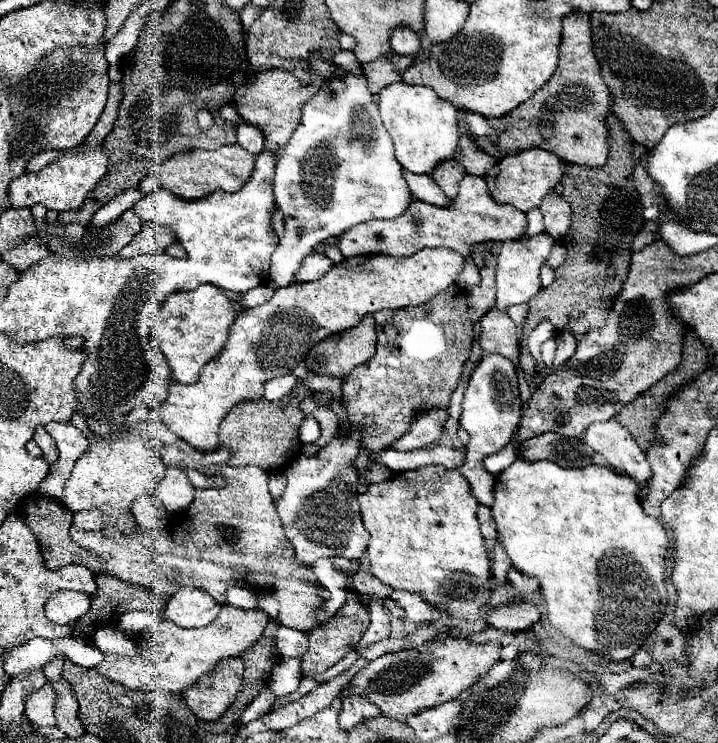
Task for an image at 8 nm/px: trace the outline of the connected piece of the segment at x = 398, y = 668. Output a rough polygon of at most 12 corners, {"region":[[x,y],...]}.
{"region":[[441,636],[385,654],[343,694],[399,722],[459,698],[497,642]]}

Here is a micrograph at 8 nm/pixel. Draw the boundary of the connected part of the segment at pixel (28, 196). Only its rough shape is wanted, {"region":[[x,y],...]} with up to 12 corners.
{"region":[[103,146],[67,150],[9,184],[11,208],[77,210],[107,172]]}

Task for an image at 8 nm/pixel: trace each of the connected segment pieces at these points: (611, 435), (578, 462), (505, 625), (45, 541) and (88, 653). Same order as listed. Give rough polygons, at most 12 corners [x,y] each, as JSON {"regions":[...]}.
{"regions":[[[613,418],[583,440],[641,488],[651,466],[625,426]],[[555,432],[523,444],[527,460],[553,460],[563,468],[591,464],[581,438]],[[531,602],[503,604],[487,622],[501,632],[525,632],[539,620]],[[39,494],[21,500],[19,514],[35,534],[45,566],[81,564],[103,572],[69,536],[69,512]],[[221,604],[205,628],[125,612],[93,640],[59,640],[75,664],[131,690],[183,692],[239,658],[271,620]]]}

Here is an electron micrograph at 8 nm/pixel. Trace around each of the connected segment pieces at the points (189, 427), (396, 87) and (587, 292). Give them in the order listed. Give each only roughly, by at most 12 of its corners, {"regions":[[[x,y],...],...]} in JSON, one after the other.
{"regions":[[[355,256],[235,318],[165,426],[201,452],[263,384],[365,314],[429,302],[463,256]],[[427,86],[379,92],[397,160],[429,174],[451,160],[463,132],[493,144],[485,116]],[[609,118],[605,166],[569,164],[571,228],[525,330],[603,328],[643,228],[633,138]]]}

